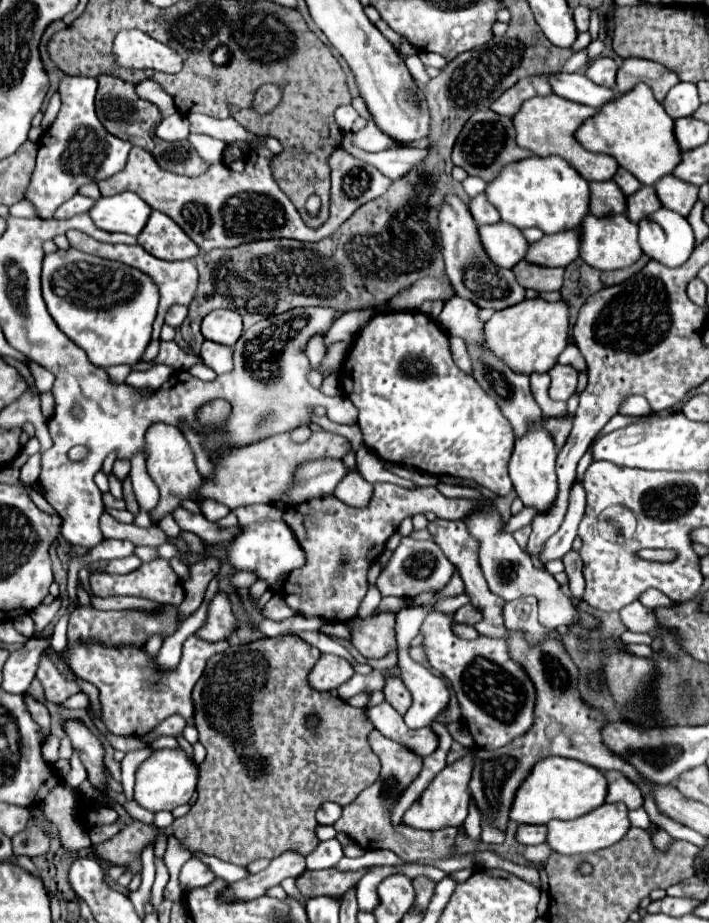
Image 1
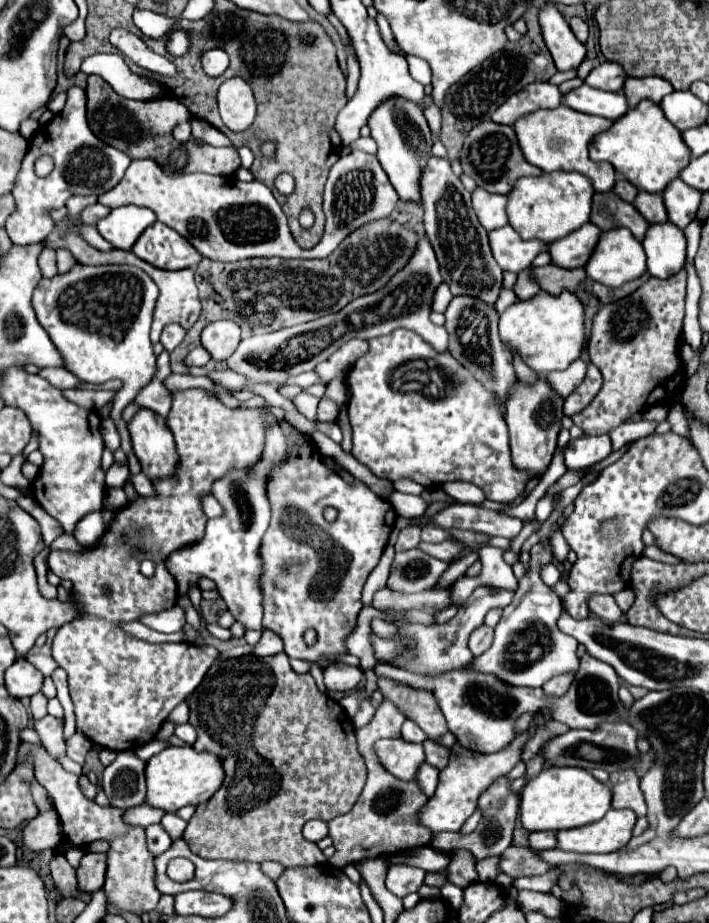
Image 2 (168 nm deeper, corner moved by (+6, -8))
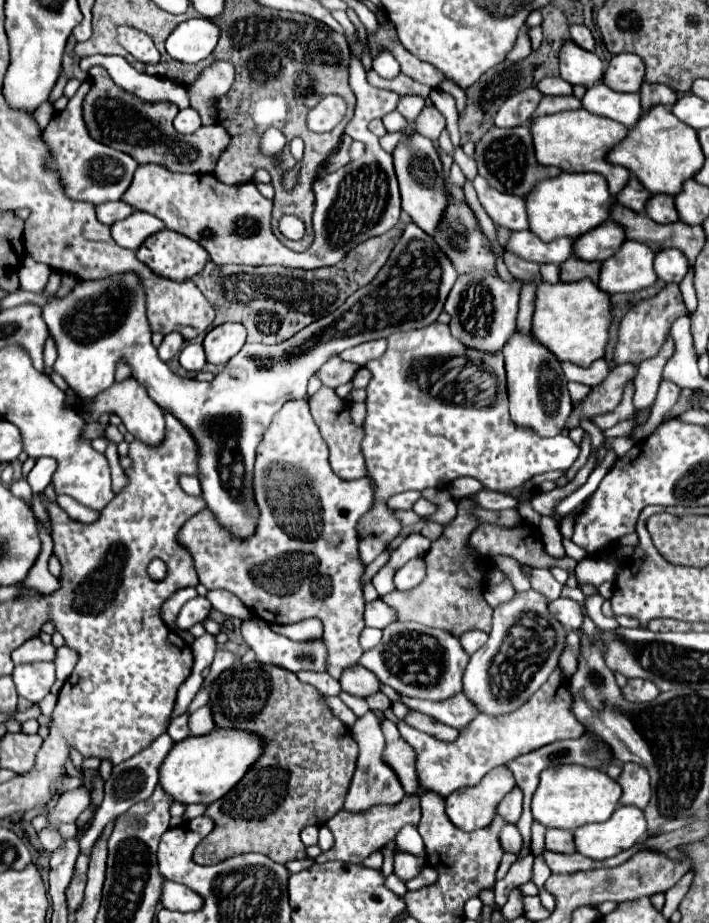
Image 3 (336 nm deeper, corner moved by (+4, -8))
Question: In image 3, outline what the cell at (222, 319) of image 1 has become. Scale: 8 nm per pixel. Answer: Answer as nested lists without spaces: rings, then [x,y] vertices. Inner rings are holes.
[[[222,323],[206,333],[204,351],[208,363],[228,363],[244,345],[246,329],[238,323]]]

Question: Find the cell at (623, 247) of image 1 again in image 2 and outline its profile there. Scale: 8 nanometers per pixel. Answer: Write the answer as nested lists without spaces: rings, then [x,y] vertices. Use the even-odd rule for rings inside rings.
[[[628,229],[606,231],[586,265],[586,275],[606,287],[620,287],[646,273],[646,255]]]

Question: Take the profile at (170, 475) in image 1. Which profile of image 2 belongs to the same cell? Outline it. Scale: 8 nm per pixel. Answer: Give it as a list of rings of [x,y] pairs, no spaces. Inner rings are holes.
[[[140,407],[128,423],[132,449],[140,459],[142,471],[148,479],[172,475],[178,463],[174,437],[168,431],[164,417],[152,409]]]

